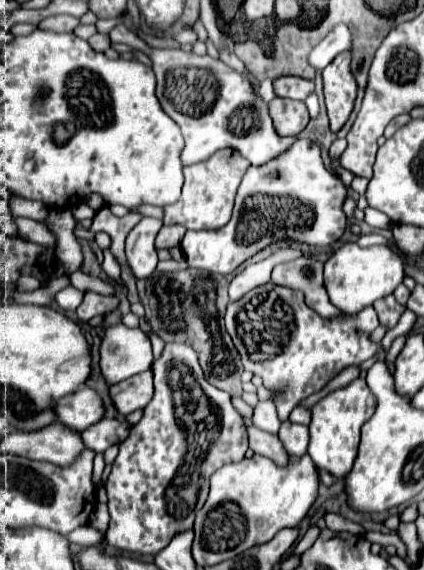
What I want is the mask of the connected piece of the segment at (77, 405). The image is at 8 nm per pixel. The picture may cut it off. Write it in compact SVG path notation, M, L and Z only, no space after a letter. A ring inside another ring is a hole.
M81 387L81 391L75 391L57 403L57 413L67 427L85 431L89 425L95 425L105 417L105 405L95 389Z

